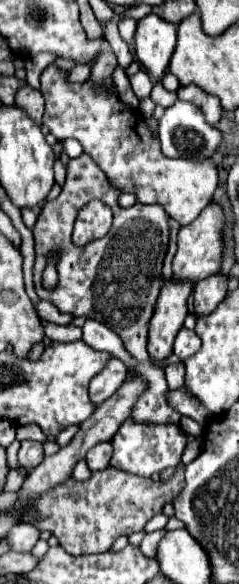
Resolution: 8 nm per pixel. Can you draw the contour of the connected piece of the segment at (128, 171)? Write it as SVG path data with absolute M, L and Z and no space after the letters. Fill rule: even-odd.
M48 66L42 72L40 84L42 84L40 90L42 90L44 102L46 102L46 110L44 110L46 128L58 140L76 138L82 144L84 152L90 154L92 160L106 172L106 176L112 180L112 184L116 184L124 192L136 192L138 202L142 202L142 204L160 204L180 226L190 224L194 218L198 218L198 214L204 210L204 206L210 204L214 190L218 186L218 170L212 160L192 162L192 160L184 160L184 158L164 156L160 150L160 142L152 138L152 134L146 128L146 118L138 110L128 108L116 96L104 94L104 92L94 92L92 86L86 82L68 84L66 74L56 70L54 66Z

